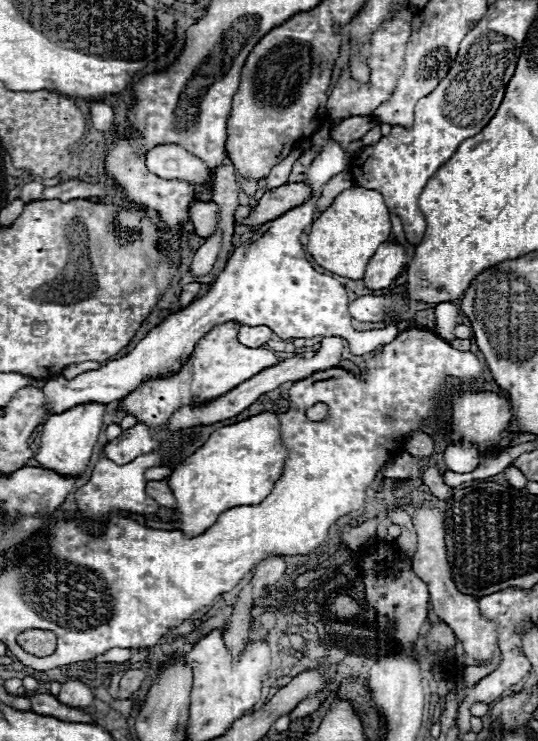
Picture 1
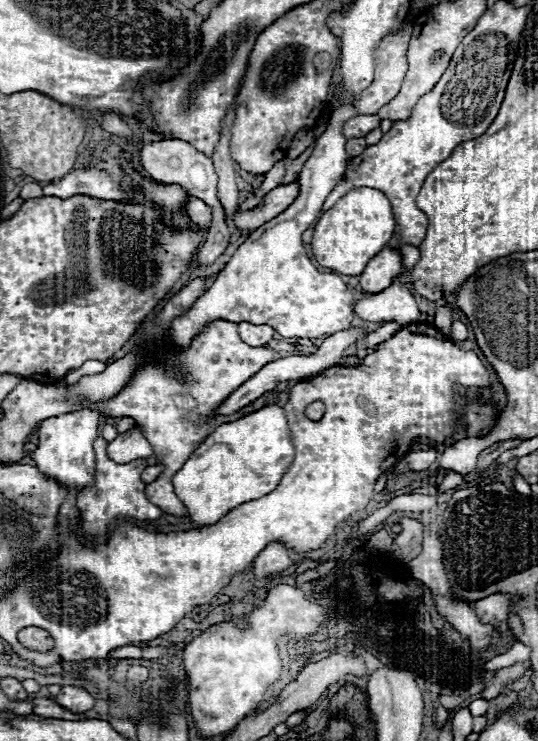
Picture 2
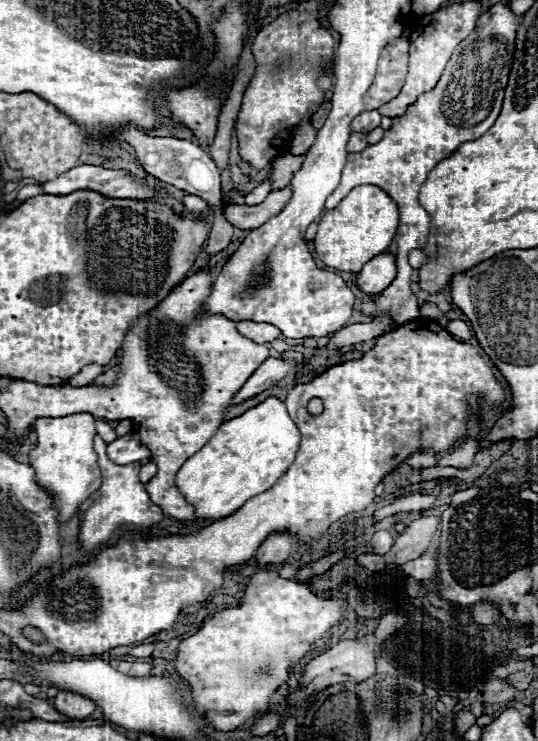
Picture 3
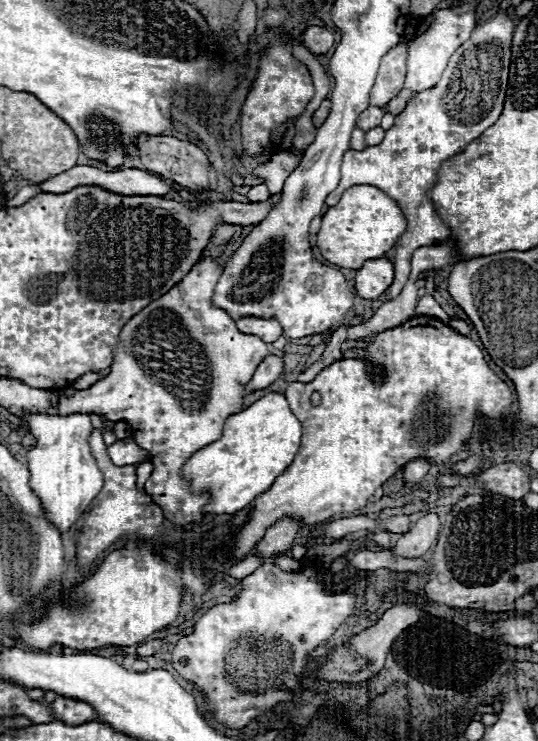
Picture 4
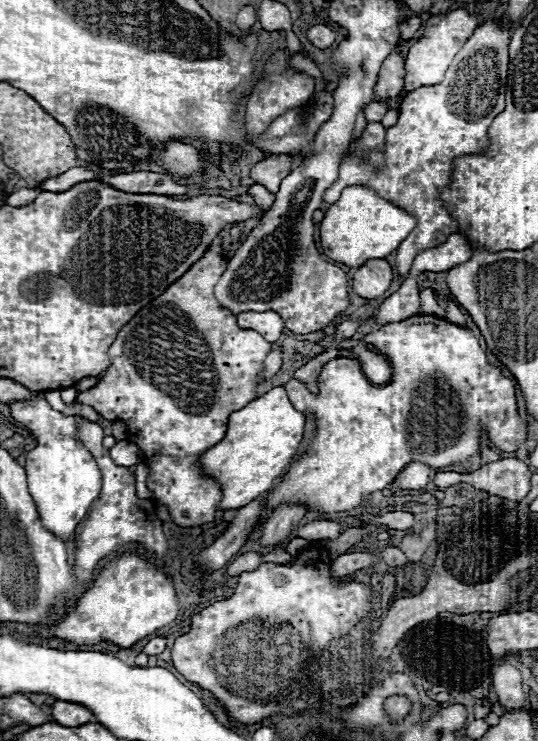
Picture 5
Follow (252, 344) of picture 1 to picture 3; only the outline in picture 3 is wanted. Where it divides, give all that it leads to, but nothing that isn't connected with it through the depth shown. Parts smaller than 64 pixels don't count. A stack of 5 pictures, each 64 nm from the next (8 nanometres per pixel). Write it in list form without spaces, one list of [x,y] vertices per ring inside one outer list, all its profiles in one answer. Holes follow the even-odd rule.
[[[240,320],[238,322],[238,332],[242,336],[248,336],[250,340],[256,340],[258,344],[266,344],[272,342],[276,338],[280,338],[280,328],[276,328],[274,324],[266,324],[266,322],[252,322],[252,320]]]

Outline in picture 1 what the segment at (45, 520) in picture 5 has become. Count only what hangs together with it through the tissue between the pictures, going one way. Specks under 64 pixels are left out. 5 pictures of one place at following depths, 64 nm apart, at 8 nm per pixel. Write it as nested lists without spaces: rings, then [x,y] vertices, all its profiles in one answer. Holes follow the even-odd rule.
[[[78,404],[62,414],[48,416],[42,428],[42,438],[40,438],[40,448],[34,454],[38,460],[40,468],[54,470],[60,476],[70,476],[70,478],[82,478],[90,466],[92,450],[98,440],[98,434],[102,430],[102,418],[104,418],[106,406],[104,404]]]

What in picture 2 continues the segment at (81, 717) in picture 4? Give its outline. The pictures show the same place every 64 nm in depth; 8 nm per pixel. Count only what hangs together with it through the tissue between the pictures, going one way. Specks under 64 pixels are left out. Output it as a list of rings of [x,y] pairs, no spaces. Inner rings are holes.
[[[64,686],[54,700],[56,700],[56,704],[60,704],[62,708],[66,708],[74,714],[84,714],[84,712],[92,710],[94,702],[96,702],[92,698],[92,694],[88,694],[84,688],[78,688],[78,686]]]

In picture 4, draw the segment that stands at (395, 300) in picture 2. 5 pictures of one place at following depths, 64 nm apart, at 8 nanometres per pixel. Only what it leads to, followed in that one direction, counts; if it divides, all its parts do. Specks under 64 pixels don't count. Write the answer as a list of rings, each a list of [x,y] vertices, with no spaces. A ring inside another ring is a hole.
[[[494,8],[490,12],[486,12],[480,20],[478,26],[472,32],[472,38],[466,40],[456,54],[450,58],[446,72],[442,74],[442,80],[428,90],[418,92],[408,106],[404,108],[404,112],[400,112],[396,116],[396,122],[390,130],[386,130],[384,140],[378,146],[370,146],[366,150],[348,150],[344,154],[344,162],[342,162],[342,180],[338,184],[338,188],[334,192],[330,192],[326,196],[326,204],[334,206],[338,204],[342,192],[350,186],[356,184],[370,184],[380,188],[386,196],[390,196],[404,212],[404,216],[408,218],[408,232],[398,240],[396,244],[396,260],[394,260],[394,270],[396,270],[396,278],[392,282],[392,286],[388,288],[388,300],[396,298],[402,290],[402,286],[406,284],[408,276],[410,276],[410,260],[414,250],[422,248],[422,246],[434,246],[444,242],[446,238],[450,238],[452,230],[450,226],[444,224],[444,220],[440,220],[440,214],[436,212],[434,204],[428,200],[428,190],[436,184],[438,180],[438,168],[452,158],[454,154],[460,154],[468,144],[472,144],[474,140],[478,140],[484,130],[488,130],[500,116],[502,106],[504,106],[504,94],[506,94],[506,80],[508,80],[508,66],[510,66],[510,44],[512,44],[512,32],[514,32],[514,22],[512,18]]]

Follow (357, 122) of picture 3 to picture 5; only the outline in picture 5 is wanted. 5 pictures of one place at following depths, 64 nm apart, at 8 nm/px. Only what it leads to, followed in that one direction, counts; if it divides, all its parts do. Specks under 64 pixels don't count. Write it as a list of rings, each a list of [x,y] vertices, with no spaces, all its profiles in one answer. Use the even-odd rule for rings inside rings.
[[[384,100],[384,102],[370,102],[366,106],[366,120],[368,122],[380,122],[382,116],[390,110],[390,102]]]

